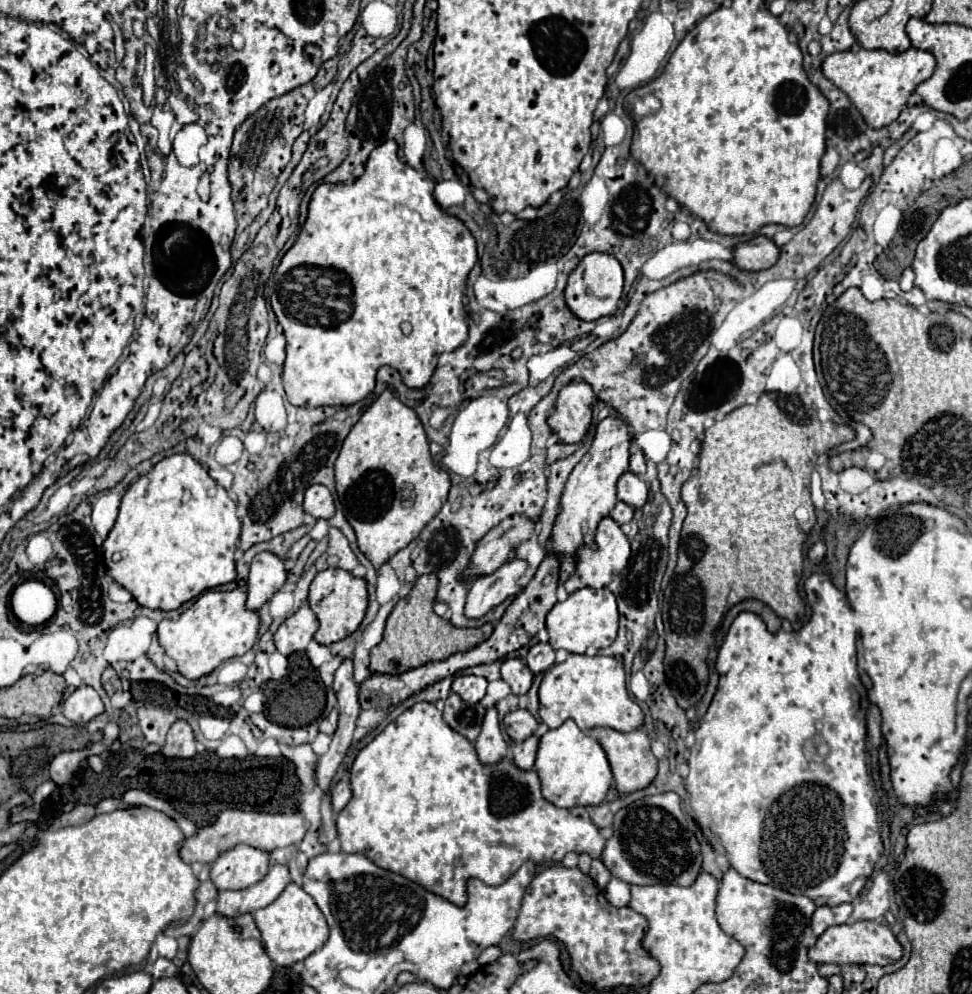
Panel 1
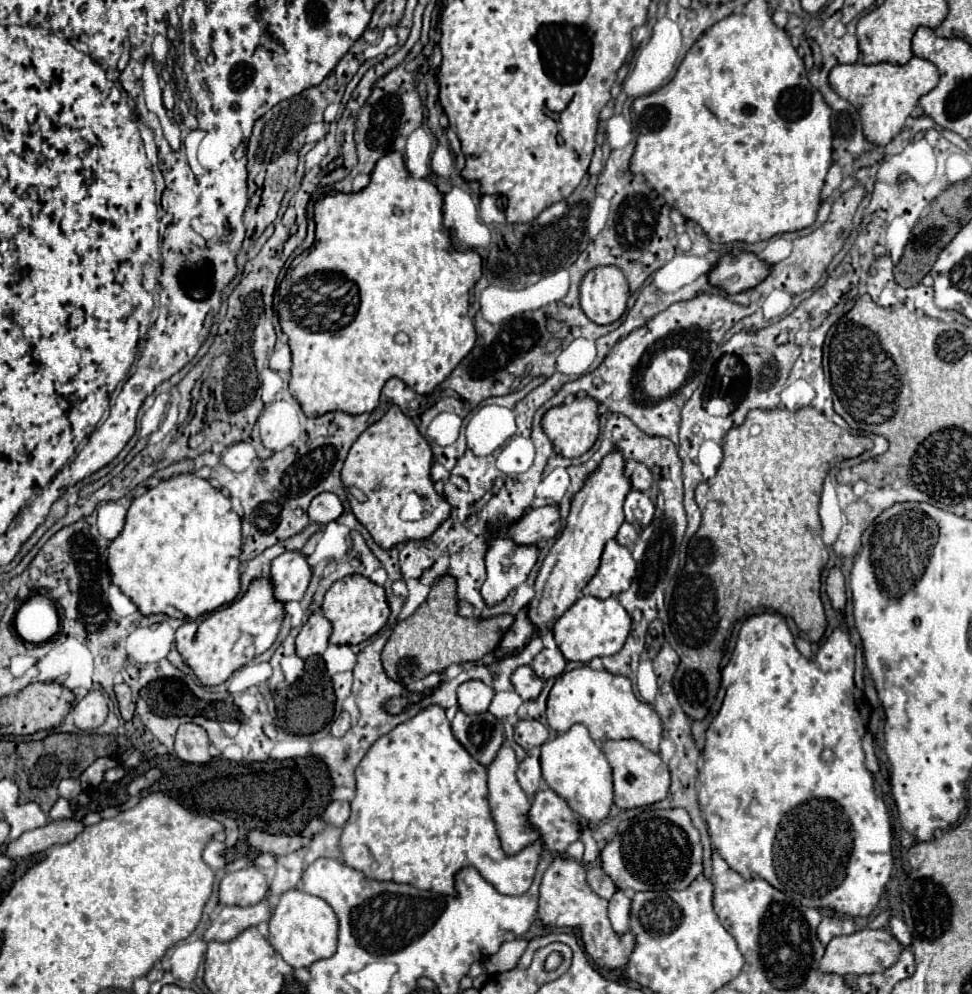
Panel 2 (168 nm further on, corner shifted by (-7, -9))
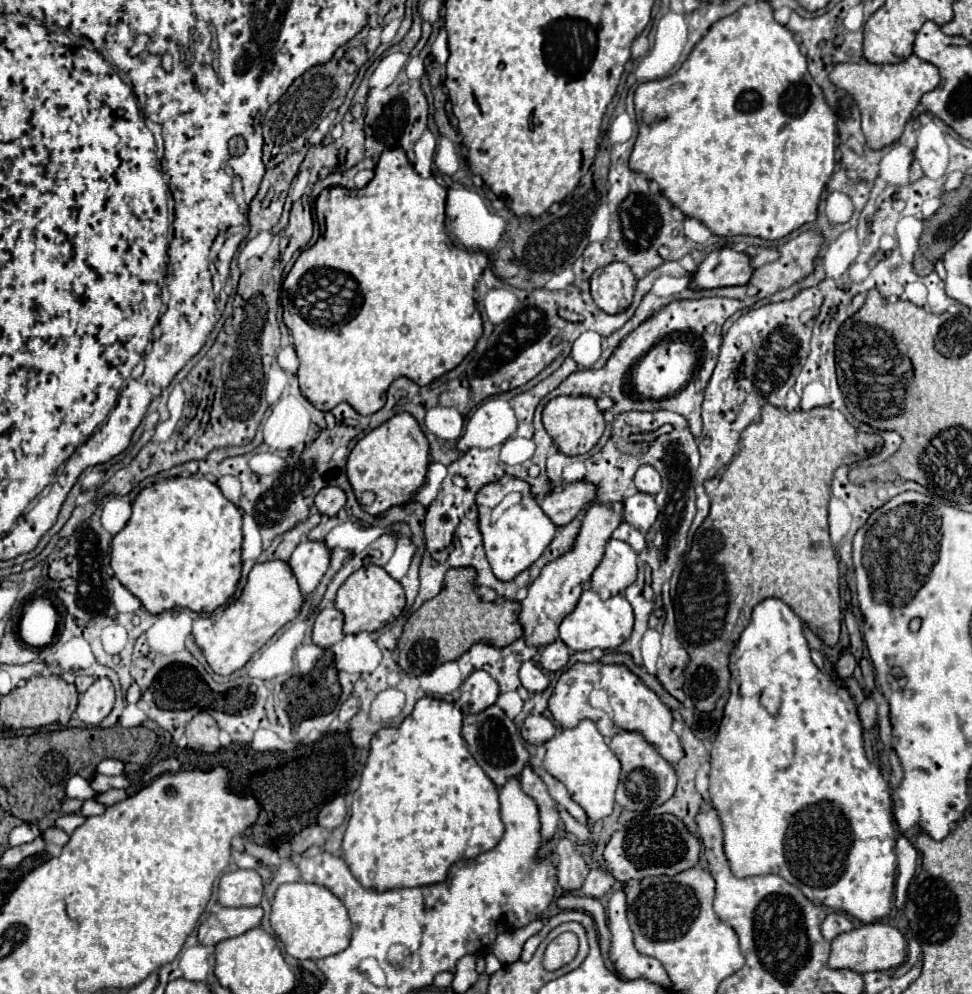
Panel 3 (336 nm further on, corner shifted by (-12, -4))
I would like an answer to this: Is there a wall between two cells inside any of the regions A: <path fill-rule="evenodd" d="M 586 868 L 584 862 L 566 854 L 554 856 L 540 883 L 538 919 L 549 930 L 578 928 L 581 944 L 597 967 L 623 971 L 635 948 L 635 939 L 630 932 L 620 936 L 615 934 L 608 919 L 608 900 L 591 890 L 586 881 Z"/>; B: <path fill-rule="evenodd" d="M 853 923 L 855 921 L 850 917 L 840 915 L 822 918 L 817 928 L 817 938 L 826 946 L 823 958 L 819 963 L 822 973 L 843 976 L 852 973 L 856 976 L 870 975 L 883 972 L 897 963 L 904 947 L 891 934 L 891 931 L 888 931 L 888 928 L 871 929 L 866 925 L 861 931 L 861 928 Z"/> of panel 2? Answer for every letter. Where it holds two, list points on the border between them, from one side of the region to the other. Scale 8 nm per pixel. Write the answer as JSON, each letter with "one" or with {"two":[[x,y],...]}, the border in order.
{"A":"one","B":{"two":[[858,928],[850,934],[834,936],[825,945]]}}

